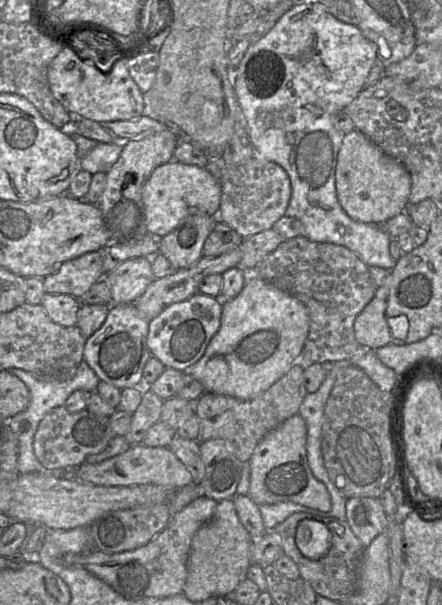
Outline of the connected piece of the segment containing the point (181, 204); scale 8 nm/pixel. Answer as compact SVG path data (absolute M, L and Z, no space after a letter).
M172 160L152 172L142 187L142 201L148 234L162 238L174 231L190 215L202 212L218 217L221 186L218 179L205 168Z

